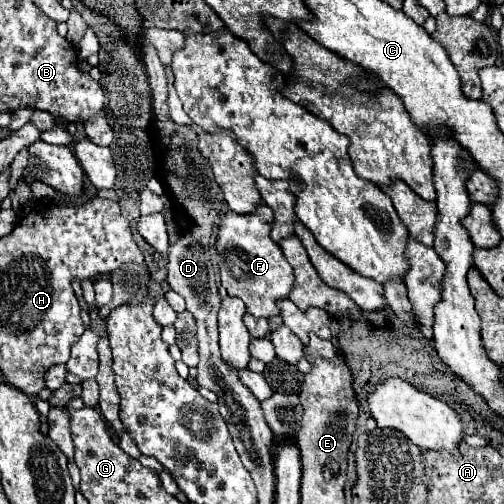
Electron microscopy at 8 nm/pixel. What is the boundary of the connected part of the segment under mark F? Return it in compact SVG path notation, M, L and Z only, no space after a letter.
M258 204L256 212L236 214L226 212L218 224L216 252L220 268L220 284L226 288L228 296L236 296L246 304L246 312L260 318L270 318L280 314L276 300L288 298L294 286L292 266L286 262L280 246L270 238L272 210L266 204Z

